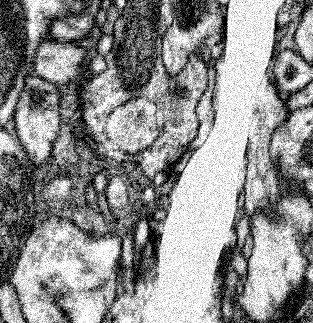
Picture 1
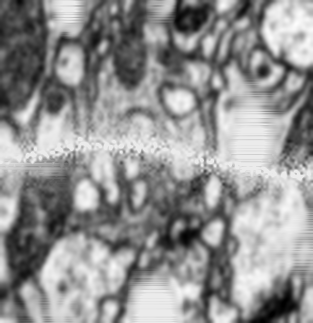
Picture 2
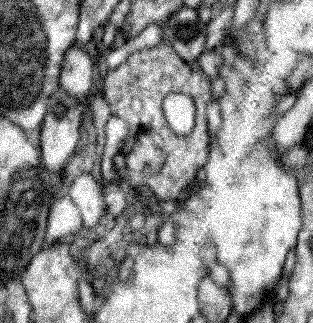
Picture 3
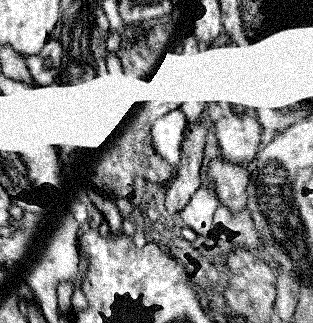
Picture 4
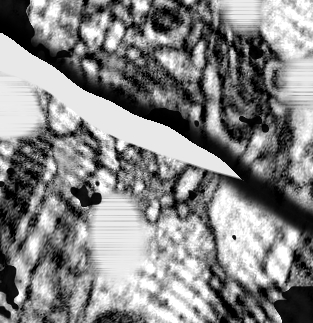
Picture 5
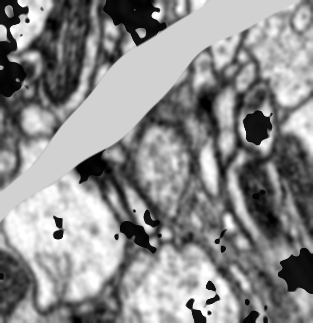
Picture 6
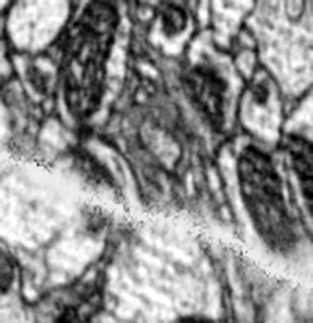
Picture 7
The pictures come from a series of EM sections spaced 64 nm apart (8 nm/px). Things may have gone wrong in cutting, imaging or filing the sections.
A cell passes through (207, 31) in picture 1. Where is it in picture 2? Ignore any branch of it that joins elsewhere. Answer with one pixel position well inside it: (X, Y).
(192, 20)

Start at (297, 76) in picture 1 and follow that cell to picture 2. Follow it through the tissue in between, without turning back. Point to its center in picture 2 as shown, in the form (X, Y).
(265, 74)

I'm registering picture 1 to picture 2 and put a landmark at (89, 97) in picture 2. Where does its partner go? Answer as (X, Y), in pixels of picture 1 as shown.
(82, 92)

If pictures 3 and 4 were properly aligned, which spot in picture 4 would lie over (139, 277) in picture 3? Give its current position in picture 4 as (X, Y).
(142, 275)

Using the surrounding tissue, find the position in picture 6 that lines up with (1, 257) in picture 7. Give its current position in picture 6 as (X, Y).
(19, 271)

